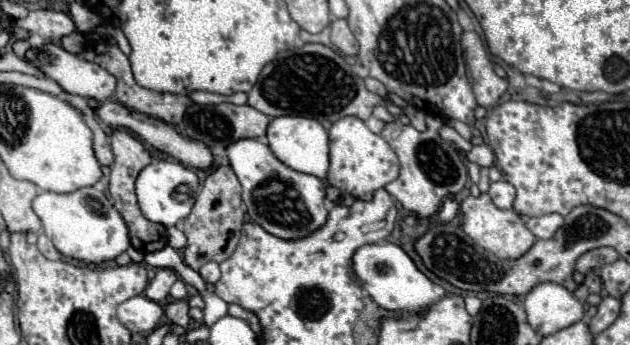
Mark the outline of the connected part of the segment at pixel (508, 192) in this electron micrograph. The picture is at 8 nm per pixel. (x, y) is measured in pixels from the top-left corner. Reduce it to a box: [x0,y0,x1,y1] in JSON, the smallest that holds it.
[489,180,515,208]

